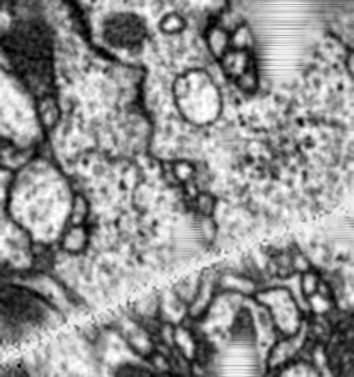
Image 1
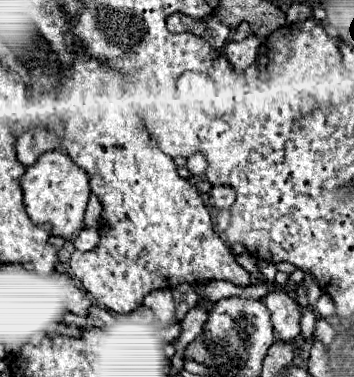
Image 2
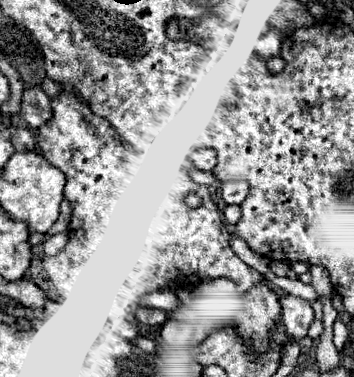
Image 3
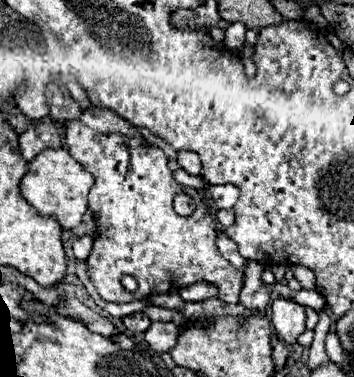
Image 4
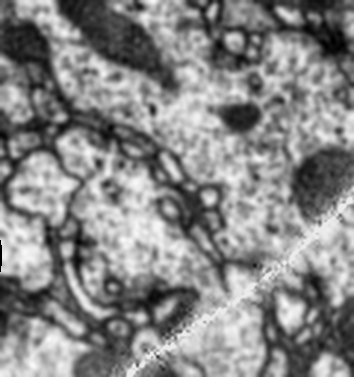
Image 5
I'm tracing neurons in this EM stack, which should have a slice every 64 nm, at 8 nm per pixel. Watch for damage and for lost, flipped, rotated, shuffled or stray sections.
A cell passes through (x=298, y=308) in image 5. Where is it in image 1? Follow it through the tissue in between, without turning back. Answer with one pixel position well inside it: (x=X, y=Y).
(x=286, y=315)

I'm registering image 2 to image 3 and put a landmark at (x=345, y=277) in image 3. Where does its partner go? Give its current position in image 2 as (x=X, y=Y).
(x=332, y=279)

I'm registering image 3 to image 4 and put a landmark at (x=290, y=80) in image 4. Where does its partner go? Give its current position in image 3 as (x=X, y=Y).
(x=317, y=78)

